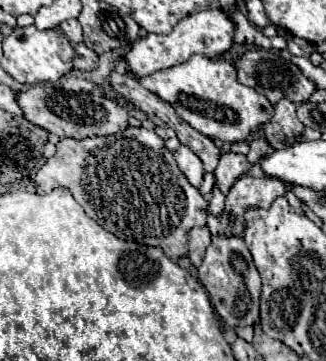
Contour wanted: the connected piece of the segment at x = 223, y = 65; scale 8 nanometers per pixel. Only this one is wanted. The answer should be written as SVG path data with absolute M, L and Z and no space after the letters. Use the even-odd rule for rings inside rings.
M193 55L187 63L155 71L147 77L137 77L131 71L129 75L135 77L145 89L171 103L179 117L185 119L191 127L211 139L221 139L225 143L245 141L275 113L275 107L269 103L269 99L265 95L259 95L251 87L241 85L237 81L235 67L223 59L207 59L201 55Z

